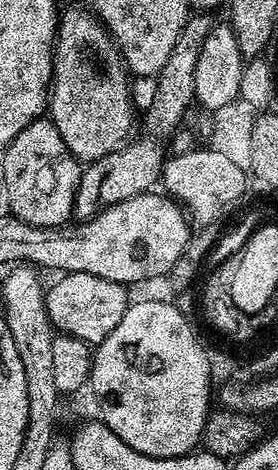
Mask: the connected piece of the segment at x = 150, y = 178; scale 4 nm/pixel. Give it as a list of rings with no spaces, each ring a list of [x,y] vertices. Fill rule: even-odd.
[[[137,137],[128,140],[109,155],[90,162],[80,172],[79,186],[75,192],[76,218],[96,217],[102,209],[113,207],[125,199],[136,197],[139,193],[154,190],[160,184],[165,160],[163,145],[155,137]]]

